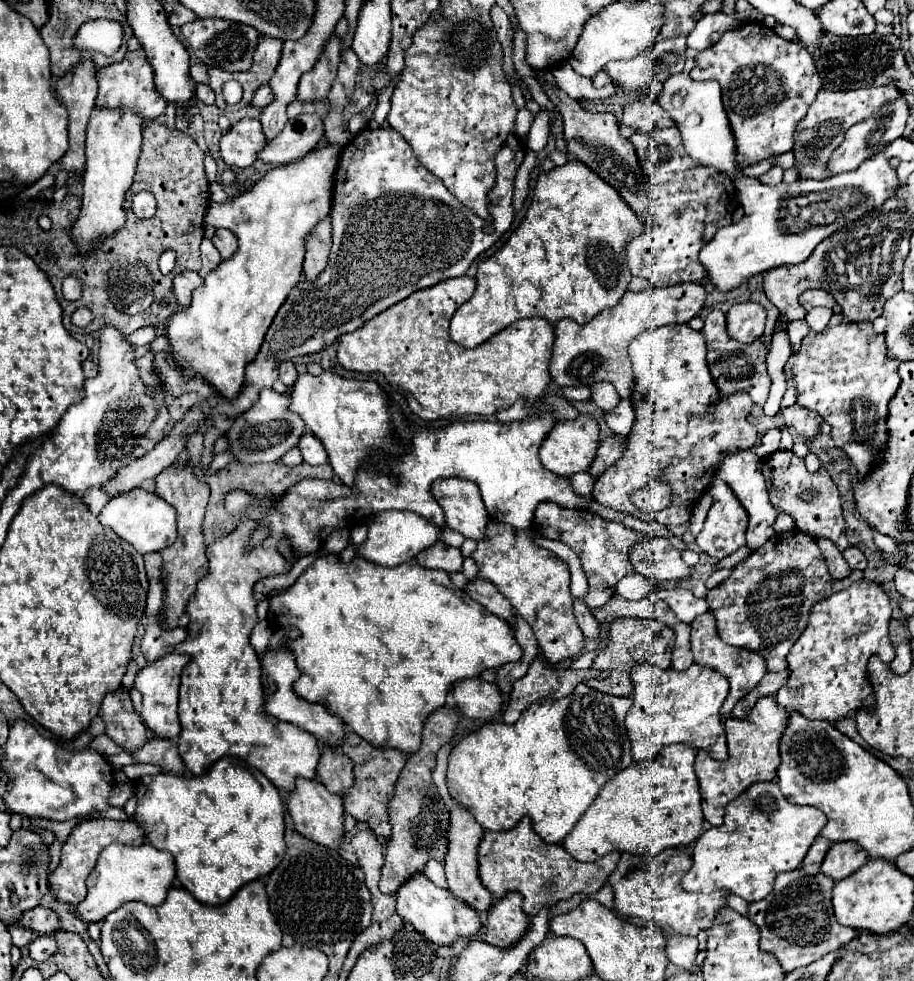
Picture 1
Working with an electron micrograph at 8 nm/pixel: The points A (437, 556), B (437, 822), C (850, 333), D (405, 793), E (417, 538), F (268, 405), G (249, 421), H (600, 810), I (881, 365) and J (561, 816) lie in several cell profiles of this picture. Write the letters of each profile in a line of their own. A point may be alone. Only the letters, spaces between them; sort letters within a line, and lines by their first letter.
A
B D
C I
E
F G
H
J

